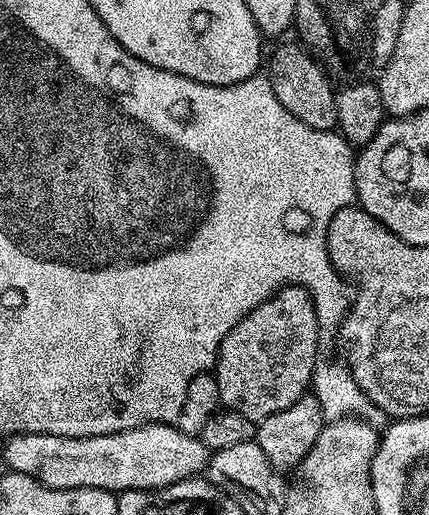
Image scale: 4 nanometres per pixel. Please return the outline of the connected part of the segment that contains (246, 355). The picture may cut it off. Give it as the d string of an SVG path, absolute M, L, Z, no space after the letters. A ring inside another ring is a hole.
M299 285L283 286L252 313L246 313L237 327L225 335L219 348L219 358L215 360L213 376L219 388L222 408L237 411L237 415L245 415L253 423L258 423L269 415L277 415L277 411L285 411L285 407L293 407L293 403L297 403L297 399L304 397L312 388L315 367L321 357L319 336L321 330L317 323L315 304L307 290Z

